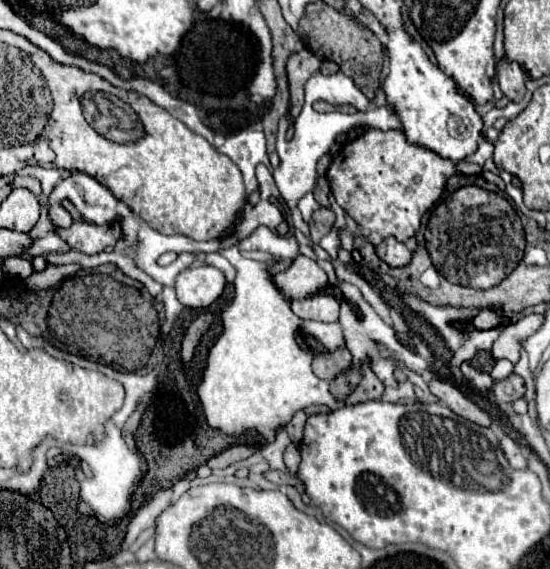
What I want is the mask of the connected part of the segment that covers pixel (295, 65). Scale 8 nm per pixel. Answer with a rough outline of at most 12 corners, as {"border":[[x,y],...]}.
{"border":[[306,47],[288,59],[290,113],[304,103],[304,85],[322,61]]}

